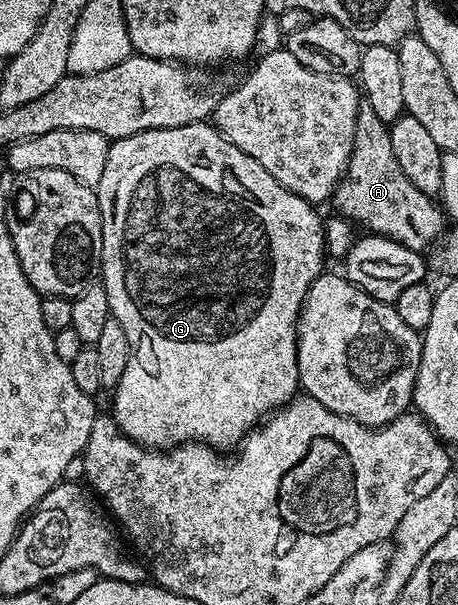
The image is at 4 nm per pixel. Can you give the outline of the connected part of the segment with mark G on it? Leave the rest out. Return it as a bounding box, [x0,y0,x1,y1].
[96,121,327,449]

